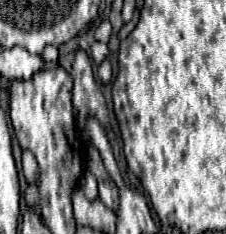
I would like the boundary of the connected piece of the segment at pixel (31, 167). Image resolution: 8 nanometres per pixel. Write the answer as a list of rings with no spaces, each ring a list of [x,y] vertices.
[[[29,150],[23,152],[23,172],[25,172],[27,182],[37,182],[37,162],[33,154],[29,154]]]

